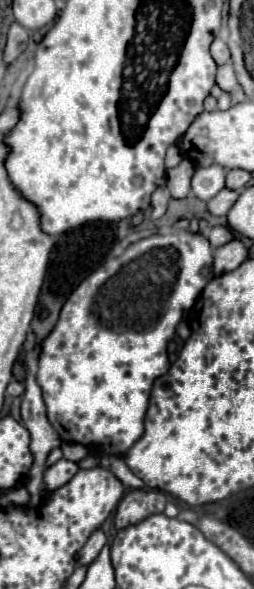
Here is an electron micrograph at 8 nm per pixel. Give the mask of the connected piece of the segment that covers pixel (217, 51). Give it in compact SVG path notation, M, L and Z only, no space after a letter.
M214 39L212 47L210 47L210 53L212 53L216 65L226 65L226 63L232 61L232 59L230 59L230 49L228 49L228 45L226 45L224 41L220 41L220 39Z

